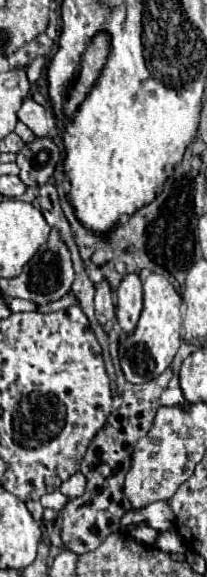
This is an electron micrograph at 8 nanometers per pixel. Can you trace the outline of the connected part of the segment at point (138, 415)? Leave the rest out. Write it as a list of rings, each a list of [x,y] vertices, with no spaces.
[[[165,370],[157,380],[147,382],[143,386],[131,386],[121,394],[121,406],[111,412],[105,428],[93,438],[87,454],[81,462],[81,472],[87,476],[87,488],[81,498],[73,498],[65,504],[61,538],[63,544],[75,554],[85,554],[95,550],[103,538],[121,530],[121,516],[131,510],[129,500],[123,494],[123,480],[131,466],[133,446],[139,438],[143,438],[151,426],[157,408],[161,406],[159,396],[165,390],[173,376],[173,370]]]

